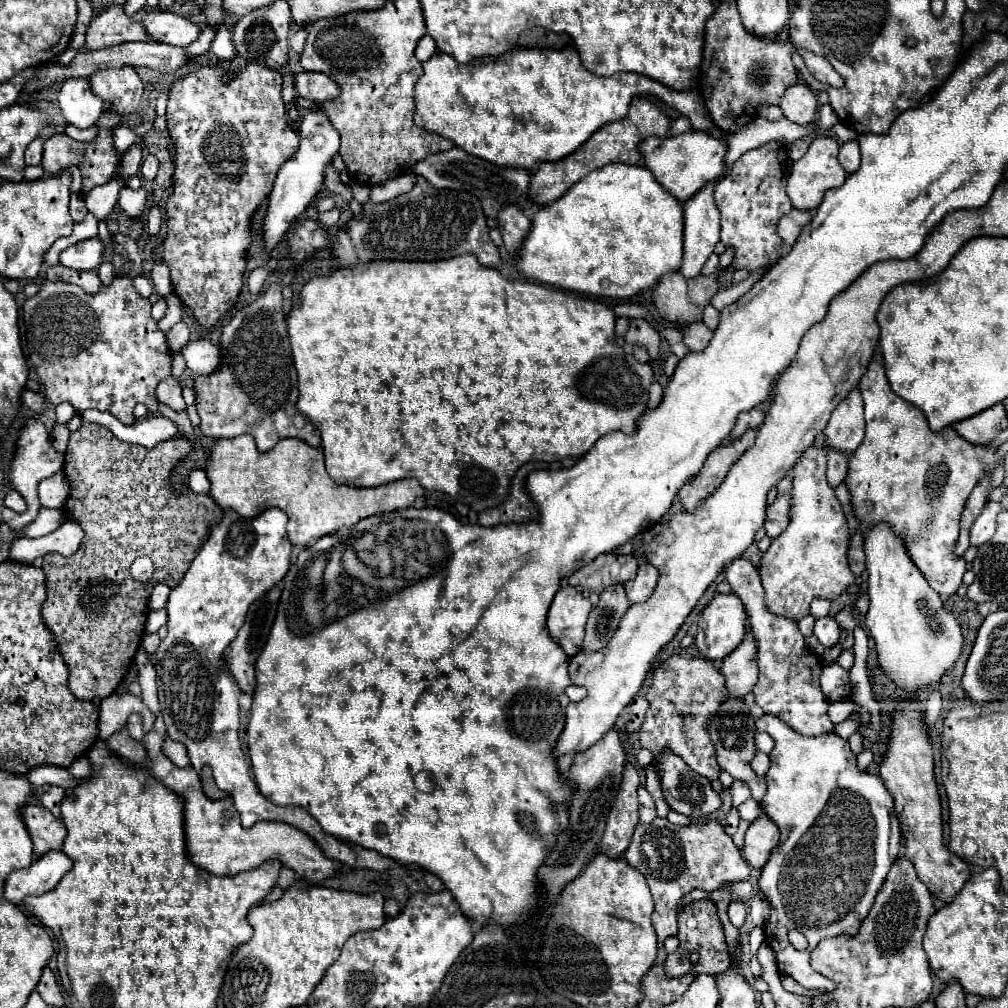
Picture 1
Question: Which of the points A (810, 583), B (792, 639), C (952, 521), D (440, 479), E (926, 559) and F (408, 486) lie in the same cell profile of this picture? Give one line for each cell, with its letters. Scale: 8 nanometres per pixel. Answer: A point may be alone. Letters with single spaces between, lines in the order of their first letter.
A
B
C E
D
F

